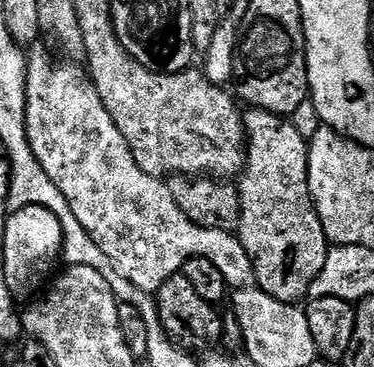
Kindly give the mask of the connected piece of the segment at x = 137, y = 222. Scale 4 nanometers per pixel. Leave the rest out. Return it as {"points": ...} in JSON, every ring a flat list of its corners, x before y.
{"points":[[30,53,26,63,27,75,27,139,30,140,32,151,35,153,36,159,39,160,40,166,52,183,56,183,60,187,60,191,64,193,64,199,68,199,71,204,72,212,80,219,80,227,84,227,88,235,92,237,96,243,96,247,100,247,100,251,104,251,108,255,108,259,112,261,112,267,119,272,124,279,128,279,128,283,135,285,141,293,147,295,157,294,162,284,169,277,179,276,182,268,178,266,178,261,182,261,182,253,186,253,186,245,182,245,182,237,174,237,174,233,170,233,170,229,166,229,166,221,162,221,162,217,178,217,178,213,170,213,170,205,166,205,166,197,162,197,162,189,158,189,158,185,154,185,153,181,146,181,146,177,142,177,142,173,138,173,138,169,134,169,136,161,130,161,132,152,126,153,128,143,118,141,120,133,114,133,114,129,110,129,110,121,106,121,108,111,104,113,94,113,94,109,90,109,90,105,94,105,94,101,90,101,90,97,86,97,86,93,82,93,82,85,78,85,78,81,74,81,74,73,62,73,60,63,50,62,50,57,46,53]]}

